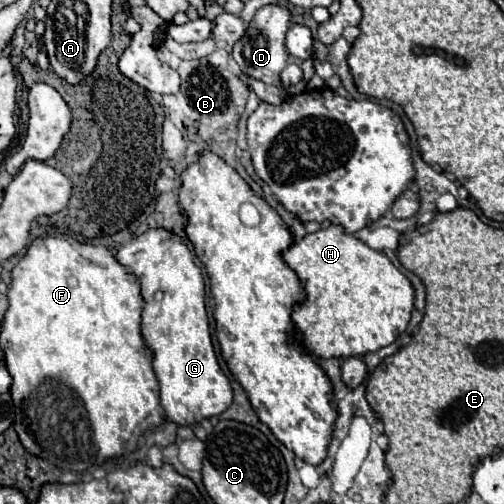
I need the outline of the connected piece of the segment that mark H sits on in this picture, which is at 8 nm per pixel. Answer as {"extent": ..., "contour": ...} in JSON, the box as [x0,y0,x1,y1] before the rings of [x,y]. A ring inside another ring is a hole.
{"extent":[284,225,414,359],"contour":[[[330,225],[328,229],[304,235],[302,241],[288,247],[284,261],[296,271],[300,283],[308,291],[308,299],[294,307],[292,321],[296,323],[302,343],[310,353],[324,359],[360,357],[394,343],[394,339],[408,327],[410,313],[414,309],[414,287],[410,279],[398,267],[394,267],[382,251],[370,249],[358,237],[346,233],[342,225]]]}

